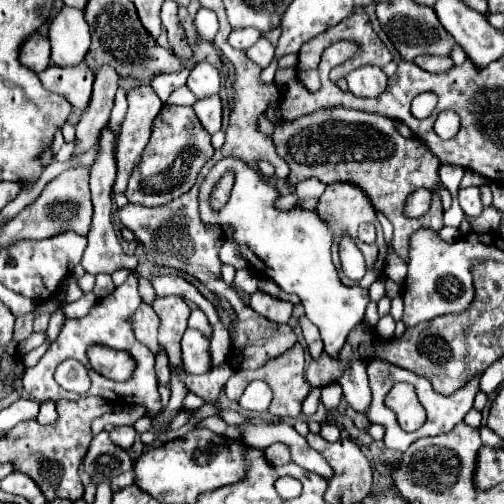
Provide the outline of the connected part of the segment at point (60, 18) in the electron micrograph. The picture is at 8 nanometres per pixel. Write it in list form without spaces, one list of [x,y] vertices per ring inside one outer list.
[[[63,4],[49,24],[47,38],[51,42],[51,60],[57,66],[73,66],[83,62],[91,42],[89,24],[83,12]]]

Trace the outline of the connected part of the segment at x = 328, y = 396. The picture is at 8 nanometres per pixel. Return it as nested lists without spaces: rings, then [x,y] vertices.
[[[338,383],[331,384],[321,390],[321,401],[328,411],[338,407],[342,396],[342,388]]]

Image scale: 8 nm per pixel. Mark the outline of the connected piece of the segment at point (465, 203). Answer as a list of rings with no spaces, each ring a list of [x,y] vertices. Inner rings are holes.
[[[463,188],[463,190],[459,190],[459,204],[461,204],[461,208],[463,208],[463,212],[467,214],[467,216],[473,216],[473,218],[477,218],[477,216],[481,216],[481,212],[483,212],[483,202],[481,202],[481,192],[479,192],[479,188]]]

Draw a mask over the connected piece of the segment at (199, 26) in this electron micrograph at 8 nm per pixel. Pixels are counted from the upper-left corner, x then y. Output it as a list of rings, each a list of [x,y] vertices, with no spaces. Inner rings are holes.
[[[207,8],[197,10],[197,14],[193,18],[193,26],[197,30],[197,36],[203,40],[209,40],[209,42],[215,40],[215,34],[219,30],[219,24],[215,20],[215,12],[207,10]]]

